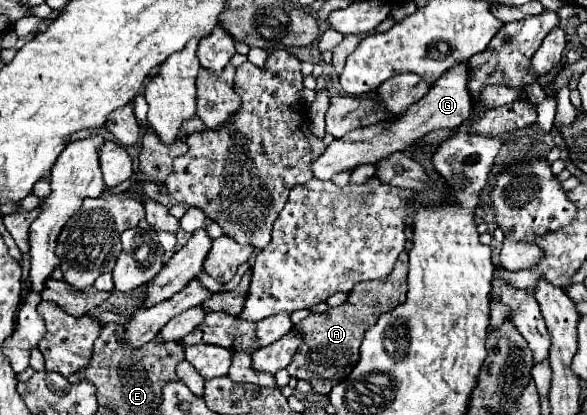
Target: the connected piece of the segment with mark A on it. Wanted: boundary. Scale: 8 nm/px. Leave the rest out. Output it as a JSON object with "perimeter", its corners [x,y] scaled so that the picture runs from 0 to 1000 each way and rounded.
{"perimeter":[[[688,602],[675,627],[671,651],[658,670],[606,684],[586,733],[562,742],[555,757],[532,757],[518,766],[511,781],[501,781],[497,795],[514,814],[514,829],[487,887],[491,901],[504,916],[528,920],[538,949],[559,949],[579,916],[589,916],[589,906],[610,877],[613,829],[620,819],[624,790],[644,776],[651,752],[668,752],[678,733],[692,723],[692,660],[695,607]]]}

